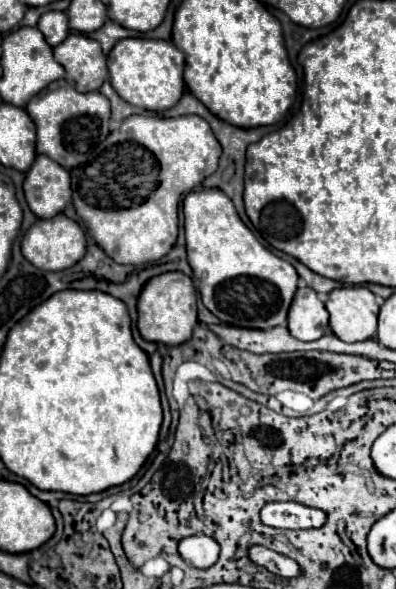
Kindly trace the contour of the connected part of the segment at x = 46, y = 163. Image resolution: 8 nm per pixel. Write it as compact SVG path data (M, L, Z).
M37 155L23 183L25 199L39 219L55 217L71 201L71 177L57 161Z

